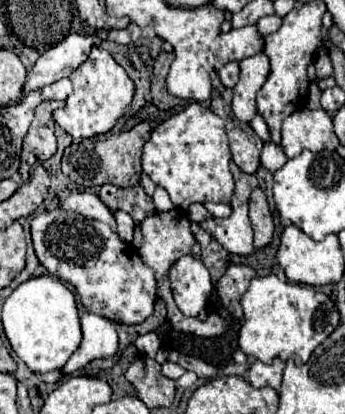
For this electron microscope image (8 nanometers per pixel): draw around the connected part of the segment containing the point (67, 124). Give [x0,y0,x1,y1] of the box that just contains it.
[53,47,135,139]

